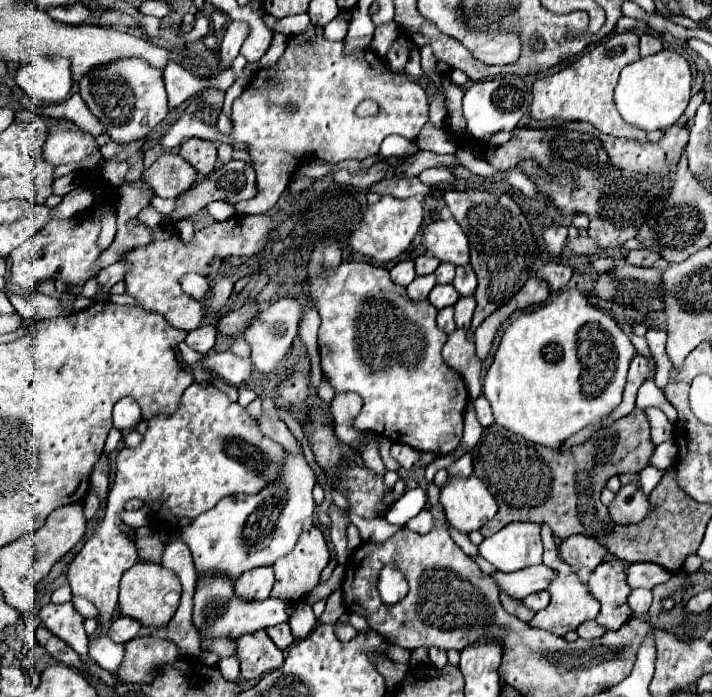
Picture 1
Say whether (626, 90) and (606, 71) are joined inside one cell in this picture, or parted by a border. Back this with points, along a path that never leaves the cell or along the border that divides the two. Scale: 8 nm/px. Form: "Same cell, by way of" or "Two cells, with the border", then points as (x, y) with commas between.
Two cells, with the border (642, 57), (623, 68), (614, 91), (614, 101), (619, 114), (629, 124), (638, 126), (646, 133)

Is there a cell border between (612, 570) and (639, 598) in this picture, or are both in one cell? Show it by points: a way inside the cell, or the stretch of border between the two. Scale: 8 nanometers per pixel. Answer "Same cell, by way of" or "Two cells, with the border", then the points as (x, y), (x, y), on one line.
Two cells, with the border (632, 589), (632, 592), (629, 594), (628, 597), (628, 605), (634, 612), (634, 616)

